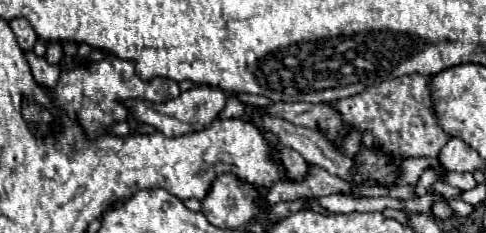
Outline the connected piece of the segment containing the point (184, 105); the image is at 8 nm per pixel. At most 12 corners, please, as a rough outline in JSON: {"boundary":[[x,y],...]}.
{"boundary":[[199,85],[165,103],[127,101],[131,115],[167,137],[203,131],[227,93]]}

